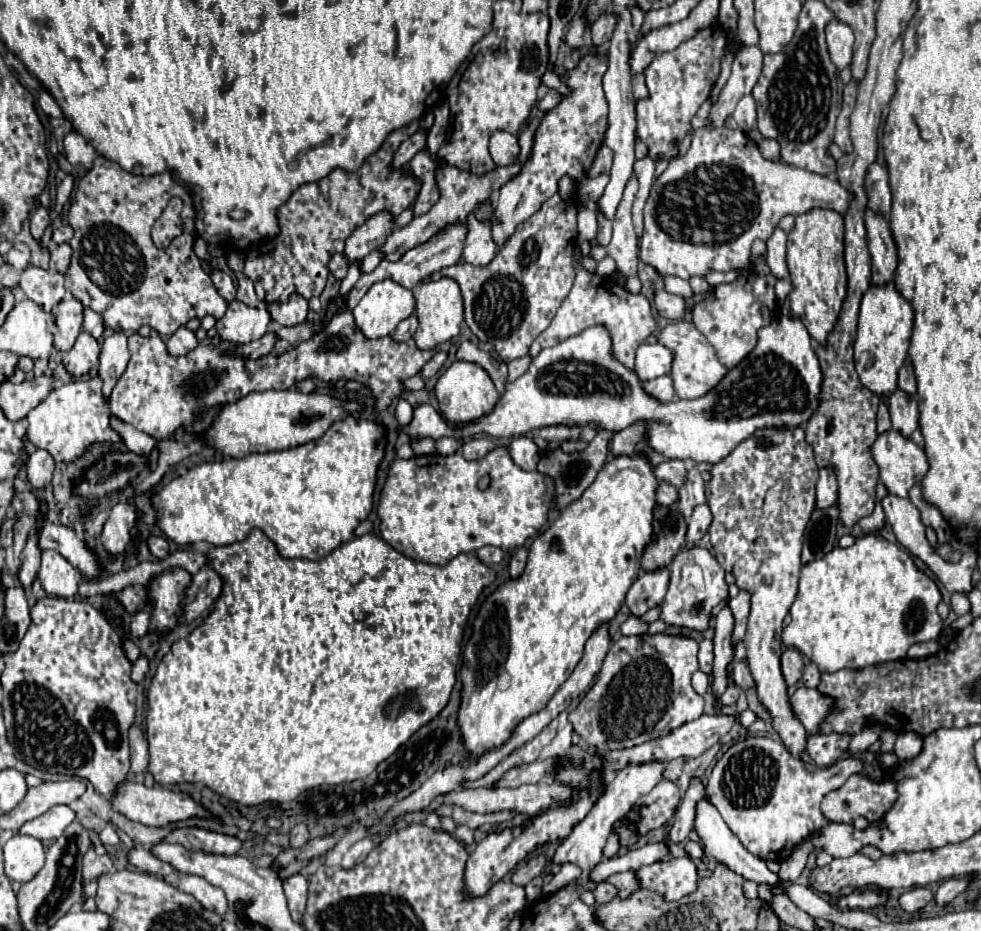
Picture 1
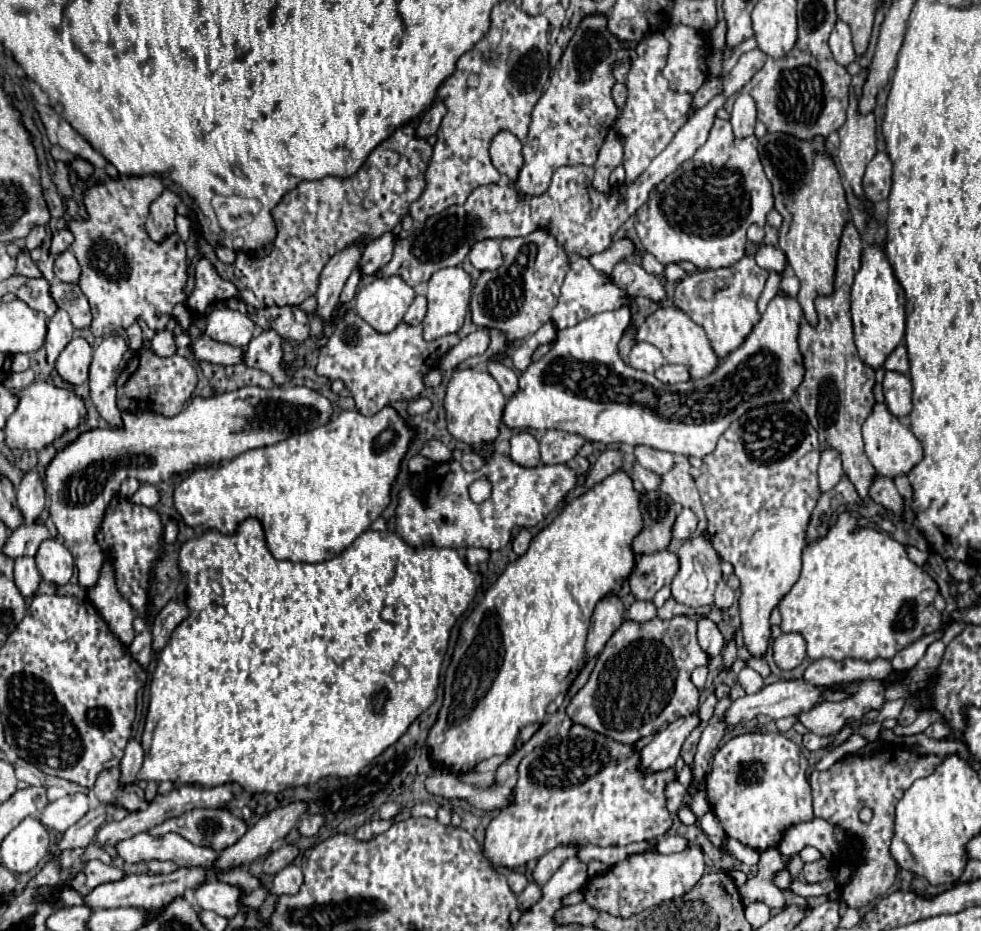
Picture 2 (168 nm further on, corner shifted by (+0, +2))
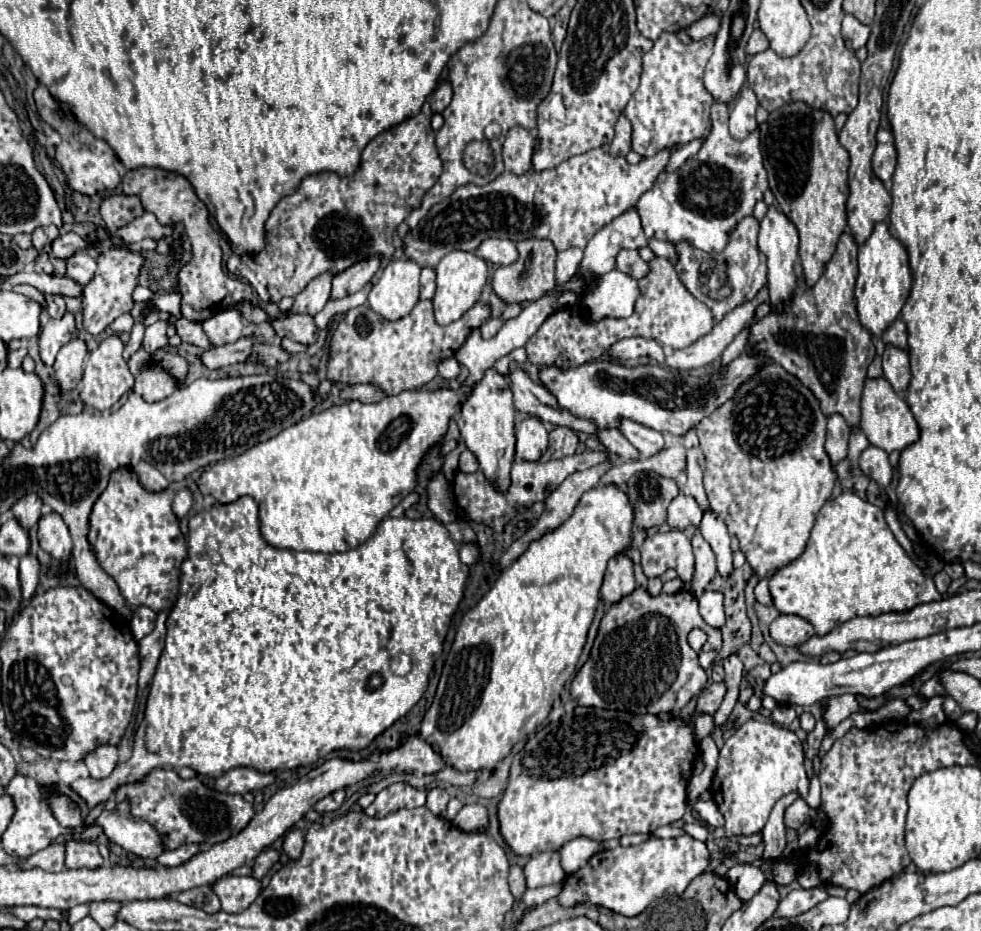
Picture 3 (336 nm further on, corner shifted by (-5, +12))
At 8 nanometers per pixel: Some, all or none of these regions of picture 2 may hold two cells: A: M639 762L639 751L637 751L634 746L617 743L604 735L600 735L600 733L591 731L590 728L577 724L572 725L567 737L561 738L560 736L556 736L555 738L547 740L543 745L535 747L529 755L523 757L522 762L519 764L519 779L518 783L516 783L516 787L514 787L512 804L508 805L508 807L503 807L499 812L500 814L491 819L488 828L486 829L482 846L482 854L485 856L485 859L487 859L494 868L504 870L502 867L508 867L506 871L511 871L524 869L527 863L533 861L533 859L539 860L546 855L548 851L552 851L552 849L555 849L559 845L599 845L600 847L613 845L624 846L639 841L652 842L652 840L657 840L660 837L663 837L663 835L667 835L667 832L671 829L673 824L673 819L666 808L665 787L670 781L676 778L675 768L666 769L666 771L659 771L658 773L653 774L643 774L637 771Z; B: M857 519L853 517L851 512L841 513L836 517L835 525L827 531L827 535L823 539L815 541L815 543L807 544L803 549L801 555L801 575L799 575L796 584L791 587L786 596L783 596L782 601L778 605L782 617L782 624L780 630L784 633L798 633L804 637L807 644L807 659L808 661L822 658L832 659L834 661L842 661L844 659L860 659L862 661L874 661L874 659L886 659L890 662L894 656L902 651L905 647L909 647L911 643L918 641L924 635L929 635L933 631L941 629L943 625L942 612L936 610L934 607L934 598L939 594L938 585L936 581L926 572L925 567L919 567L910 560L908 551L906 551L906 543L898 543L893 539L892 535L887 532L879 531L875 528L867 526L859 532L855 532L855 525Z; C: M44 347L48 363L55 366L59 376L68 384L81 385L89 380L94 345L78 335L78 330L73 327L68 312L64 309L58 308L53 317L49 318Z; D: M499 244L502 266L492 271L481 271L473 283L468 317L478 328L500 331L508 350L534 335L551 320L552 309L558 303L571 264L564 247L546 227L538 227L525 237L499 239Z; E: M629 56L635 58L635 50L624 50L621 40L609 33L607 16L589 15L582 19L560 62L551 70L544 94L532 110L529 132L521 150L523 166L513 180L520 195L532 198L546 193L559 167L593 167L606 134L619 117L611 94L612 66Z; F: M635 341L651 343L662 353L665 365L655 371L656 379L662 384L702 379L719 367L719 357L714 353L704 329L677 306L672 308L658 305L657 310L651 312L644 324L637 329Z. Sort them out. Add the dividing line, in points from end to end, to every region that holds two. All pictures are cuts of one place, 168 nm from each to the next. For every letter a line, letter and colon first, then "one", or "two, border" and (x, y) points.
A: one
B: one
C: two, border (77, 335), (65, 345), (54, 364)
D: one
E: one
F: two, border (665, 362), (683, 365), (687, 369), (689, 379)

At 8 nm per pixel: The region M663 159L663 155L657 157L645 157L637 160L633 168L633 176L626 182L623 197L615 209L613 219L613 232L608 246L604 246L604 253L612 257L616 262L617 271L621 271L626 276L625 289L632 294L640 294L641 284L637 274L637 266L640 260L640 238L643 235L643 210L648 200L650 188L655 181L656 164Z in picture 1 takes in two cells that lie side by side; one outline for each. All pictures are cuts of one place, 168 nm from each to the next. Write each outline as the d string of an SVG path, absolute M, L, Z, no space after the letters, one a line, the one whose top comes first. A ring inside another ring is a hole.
M659 154L657 157L645 157L645 159L637 160L633 168L633 176L637 177L639 182L639 189L632 204L631 214L633 218L633 227L635 233L641 238L643 235L643 210L648 200L650 188L655 181L656 164L663 159L663 155Z
M632 176L626 182L623 197L615 209L613 232L608 246L604 246L604 253L616 262L617 271L626 276L625 289L632 294L640 294L641 284L637 274L640 260L640 239L633 227L631 214L632 204L639 189L637 177Z

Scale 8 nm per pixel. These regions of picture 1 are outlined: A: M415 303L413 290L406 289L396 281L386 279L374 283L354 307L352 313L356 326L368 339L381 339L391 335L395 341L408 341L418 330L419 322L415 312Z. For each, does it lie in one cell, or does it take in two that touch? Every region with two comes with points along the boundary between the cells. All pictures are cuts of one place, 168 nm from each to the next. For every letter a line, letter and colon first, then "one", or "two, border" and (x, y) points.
A: two, border (415, 312), (404, 318), (390, 334)

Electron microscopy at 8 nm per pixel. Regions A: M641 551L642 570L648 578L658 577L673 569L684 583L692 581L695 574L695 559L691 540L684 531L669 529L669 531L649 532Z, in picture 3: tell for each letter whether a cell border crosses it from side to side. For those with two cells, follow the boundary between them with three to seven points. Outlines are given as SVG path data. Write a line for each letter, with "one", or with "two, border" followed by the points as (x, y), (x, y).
A: one

